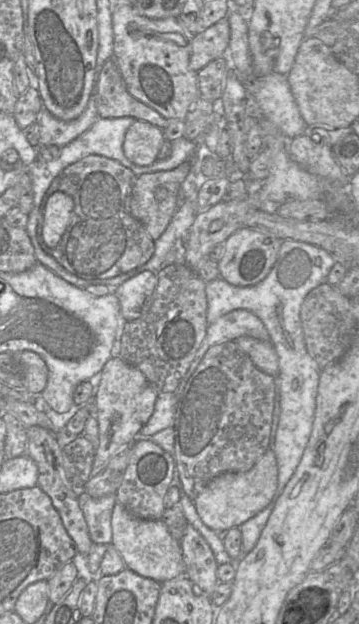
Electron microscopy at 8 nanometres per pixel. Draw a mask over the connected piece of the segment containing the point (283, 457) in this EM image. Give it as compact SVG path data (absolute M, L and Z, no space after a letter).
M286 239L281 244L270 272L259 283L246 287L234 286L220 276L205 283L208 325L233 310L249 310L265 325L279 358L279 415L272 443L278 465L278 486L271 502L239 526L244 555L256 546L277 500L302 459L311 435L321 368L307 352L300 309L306 295L313 288L327 281L327 276L335 262L337 259L332 254L316 245Z

